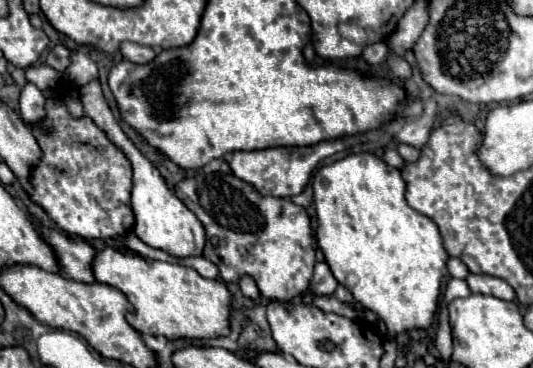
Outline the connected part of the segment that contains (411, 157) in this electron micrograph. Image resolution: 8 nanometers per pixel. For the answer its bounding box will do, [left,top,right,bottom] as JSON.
[398,144,420,162]

